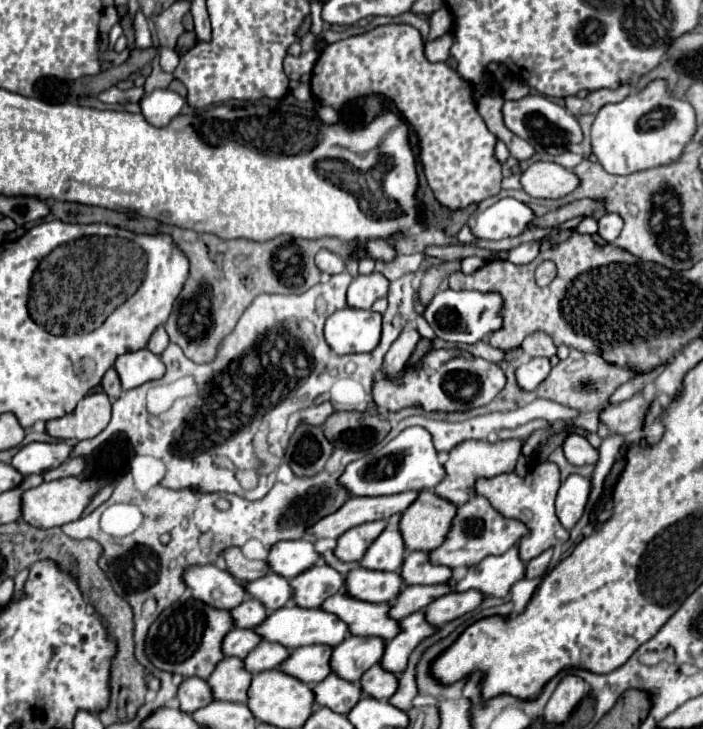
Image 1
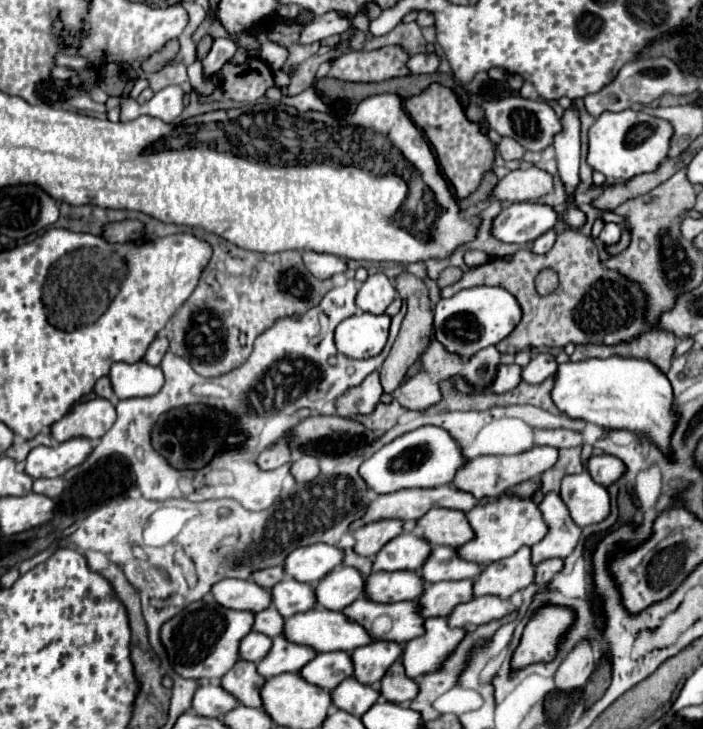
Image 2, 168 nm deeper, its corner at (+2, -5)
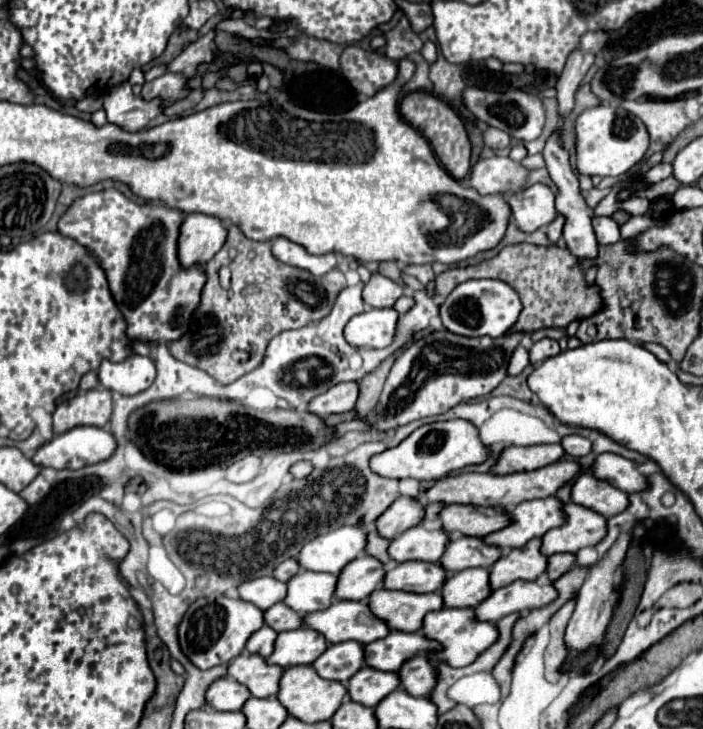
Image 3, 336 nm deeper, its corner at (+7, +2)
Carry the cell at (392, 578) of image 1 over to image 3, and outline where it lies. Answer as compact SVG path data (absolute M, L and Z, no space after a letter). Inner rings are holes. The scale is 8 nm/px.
M405 561L399 567L387 571L385 589L401 589L411 593L435 593L443 587L447 571L439 563Z

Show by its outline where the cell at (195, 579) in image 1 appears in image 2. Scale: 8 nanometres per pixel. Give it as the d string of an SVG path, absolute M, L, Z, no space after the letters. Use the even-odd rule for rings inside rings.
M224 578L212 586L210 594L220 606L232 610L260 612L262 608L270 606L270 592L248 580Z

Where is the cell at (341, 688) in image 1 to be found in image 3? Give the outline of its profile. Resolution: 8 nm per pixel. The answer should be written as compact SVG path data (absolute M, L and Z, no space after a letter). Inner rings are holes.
M365 667L357 671L349 681L349 695L353 701L361 705L375 707L381 699L401 687L397 673L377 671L373 667Z

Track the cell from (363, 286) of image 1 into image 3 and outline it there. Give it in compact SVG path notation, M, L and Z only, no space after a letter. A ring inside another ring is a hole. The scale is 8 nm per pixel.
M373 273L363 289L363 301L371 307L393 307L401 295L403 295L403 285L379 273Z

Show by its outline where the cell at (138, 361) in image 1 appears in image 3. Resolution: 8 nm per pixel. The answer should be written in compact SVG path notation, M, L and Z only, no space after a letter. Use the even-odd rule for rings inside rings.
M129 355L125 361L103 361L99 371L99 385L119 395L135 395L145 391L155 379L155 363L149 357Z

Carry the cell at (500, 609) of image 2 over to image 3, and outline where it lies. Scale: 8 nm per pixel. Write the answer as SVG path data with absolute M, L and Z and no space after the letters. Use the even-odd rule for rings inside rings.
M515 581L507 587L501 587L489 597L489 601L483 601L479 607L475 607L479 621L499 621L509 613L525 613L531 609L545 607L557 599L557 589L553 583L535 583L535 581Z

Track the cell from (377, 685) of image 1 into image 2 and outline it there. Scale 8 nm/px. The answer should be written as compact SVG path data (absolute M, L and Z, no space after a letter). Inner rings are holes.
M400 660L394 662L386 670L386 674L382 676L380 694L382 694L382 698L386 698L388 702L394 702L394 704L408 704L418 694L416 682L412 682L404 674L404 668L402 668Z

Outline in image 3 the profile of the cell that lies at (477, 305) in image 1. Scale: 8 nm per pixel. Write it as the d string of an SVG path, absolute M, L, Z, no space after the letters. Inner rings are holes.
M471 279L457 285L451 295L441 305L441 321L443 325L457 335L465 337L501 337L505 335L517 321L521 313L521 299L513 287L497 279Z

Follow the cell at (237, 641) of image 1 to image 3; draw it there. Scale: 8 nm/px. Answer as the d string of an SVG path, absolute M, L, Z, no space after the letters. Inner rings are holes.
M263 625L257 633L253 633L253 637L249 637L247 651L269 657L275 649L275 639L277 639L277 631L271 629L269 625Z

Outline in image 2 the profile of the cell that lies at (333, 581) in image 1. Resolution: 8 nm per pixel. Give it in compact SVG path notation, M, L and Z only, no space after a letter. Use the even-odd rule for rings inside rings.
M338 566L334 572L328 572L316 586L314 596L316 604L328 610L342 610L346 604L352 604L364 592L364 578L356 568Z

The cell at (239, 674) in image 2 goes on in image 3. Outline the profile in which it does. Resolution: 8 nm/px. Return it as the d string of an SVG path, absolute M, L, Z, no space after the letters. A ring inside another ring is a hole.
M261 655L235 657L229 661L229 677L243 683L253 697L271 697L279 693L279 679L283 675L283 667L269 665Z

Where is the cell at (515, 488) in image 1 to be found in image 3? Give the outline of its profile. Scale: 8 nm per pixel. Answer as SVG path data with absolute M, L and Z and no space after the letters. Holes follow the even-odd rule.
M567 503L569 521L561 529L551 529L543 537L545 555L577 553L583 547L593 547L607 535L607 519L593 509Z

